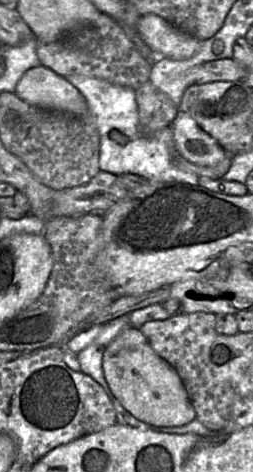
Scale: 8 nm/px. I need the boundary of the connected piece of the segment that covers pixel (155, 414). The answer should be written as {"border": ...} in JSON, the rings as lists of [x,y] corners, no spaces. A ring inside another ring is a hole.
{"border":[[[127,327],[106,347],[102,367],[113,394],[138,420],[156,427],[175,427],[195,419],[196,412],[178,373],[154,352],[138,328]]]}

